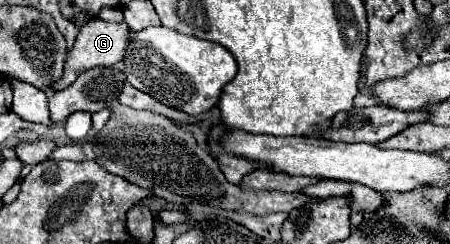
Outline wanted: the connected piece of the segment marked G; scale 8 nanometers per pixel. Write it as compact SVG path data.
M90 19L86 25L80 27L80 33L76 37L74 47L68 51L64 75L62 75L60 81L52 83L52 91L60 91L60 89L68 87L70 83L76 81L76 77L82 71L88 71L92 67L108 67L108 65L122 61L124 49L128 45L128 37L130 37L130 31L128 31L126 23L108 23L108 21L102 21L102 19Z

